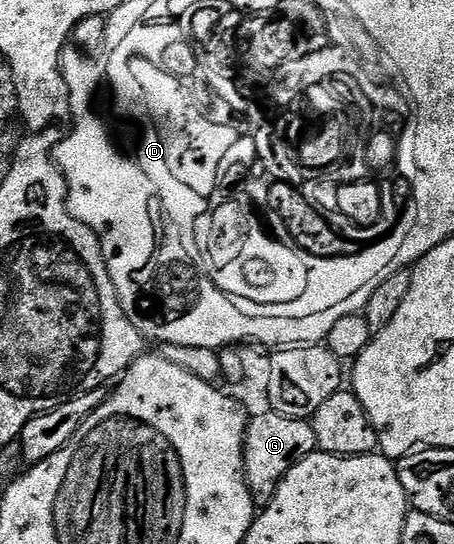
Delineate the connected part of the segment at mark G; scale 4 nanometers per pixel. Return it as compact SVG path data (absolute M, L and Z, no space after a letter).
M265 412L249 419L244 440L244 476L255 507L266 506L280 488L284 476L300 460L318 450L313 421Z

